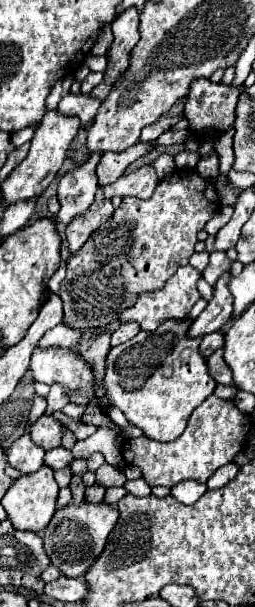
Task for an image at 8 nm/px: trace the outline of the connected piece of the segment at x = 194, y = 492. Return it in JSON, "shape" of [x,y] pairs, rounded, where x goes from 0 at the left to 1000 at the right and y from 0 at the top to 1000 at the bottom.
{"shape":[[[722,791],[690,801],[675,801],[667,811],[698,827],[761,830],[808,811],[808,797],[784,797],[784,794],[761,794],[761,791]]]}

